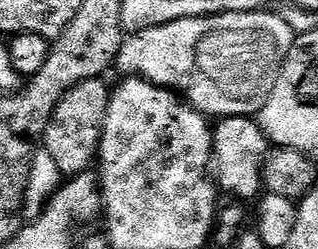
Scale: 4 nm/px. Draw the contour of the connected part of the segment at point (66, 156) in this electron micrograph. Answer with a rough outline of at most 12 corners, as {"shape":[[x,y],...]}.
{"shape":[[84,79],[62,95],[43,136],[54,165],[86,172],[102,146],[111,87]]}

